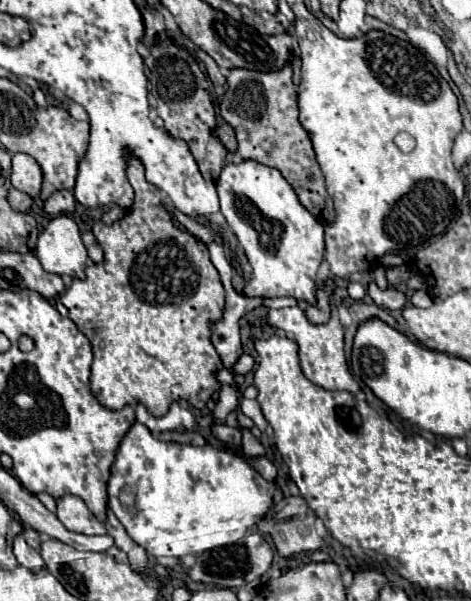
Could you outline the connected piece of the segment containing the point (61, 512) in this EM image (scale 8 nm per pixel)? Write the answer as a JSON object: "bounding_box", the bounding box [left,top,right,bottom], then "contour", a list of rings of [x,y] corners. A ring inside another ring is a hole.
{"bounding_box":[55,495,107,535],"contour":[[[75,495],[59,497],[55,515],[69,531],[83,533],[83,535],[105,535],[107,533],[103,523],[97,521],[97,517],[87,509],[87,505]]]}

